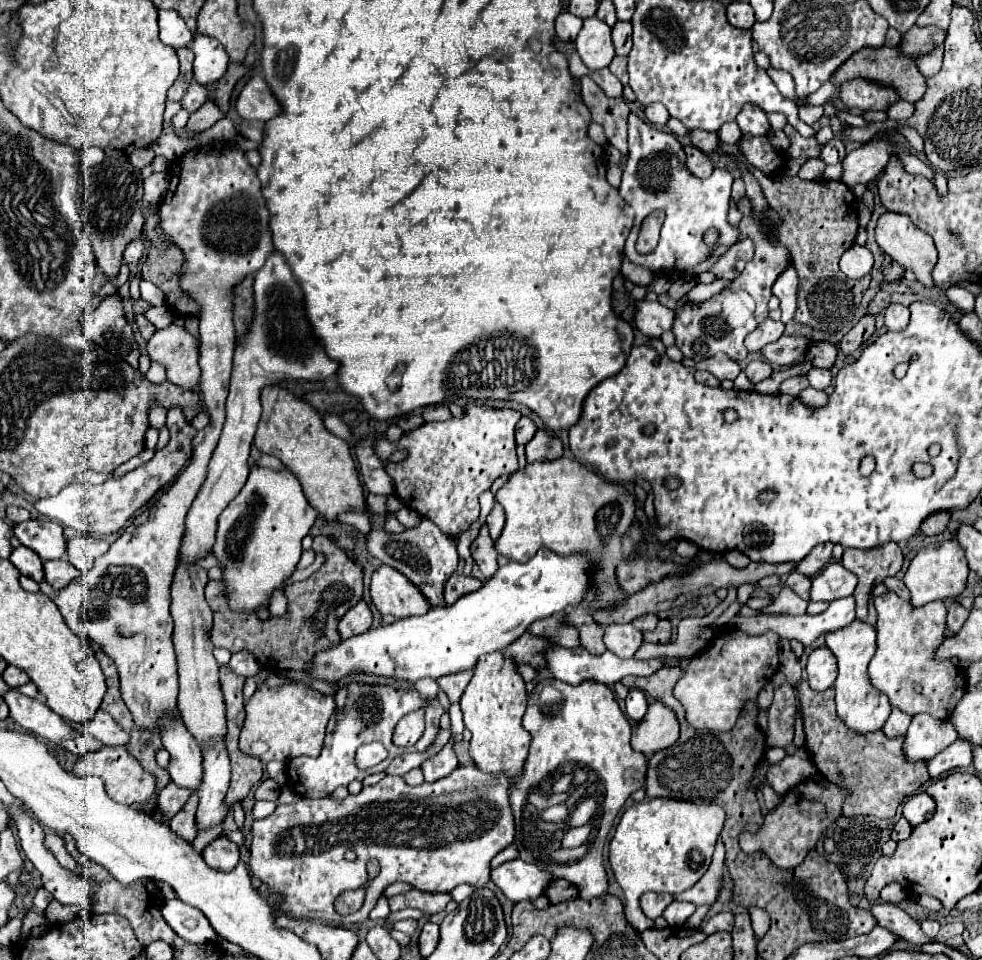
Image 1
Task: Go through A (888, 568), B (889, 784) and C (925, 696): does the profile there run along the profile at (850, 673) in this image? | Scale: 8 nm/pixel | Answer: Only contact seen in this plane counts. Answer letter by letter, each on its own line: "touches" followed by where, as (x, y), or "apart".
A: touches (862, 621)
B: touches (844, 722)
C: touches (868, 672)

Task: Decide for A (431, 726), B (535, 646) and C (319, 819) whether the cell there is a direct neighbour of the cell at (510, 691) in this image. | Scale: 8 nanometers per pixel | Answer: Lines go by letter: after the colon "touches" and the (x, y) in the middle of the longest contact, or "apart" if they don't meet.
A: apart
B: touches (509, 658)
C: touches (494, 775)

